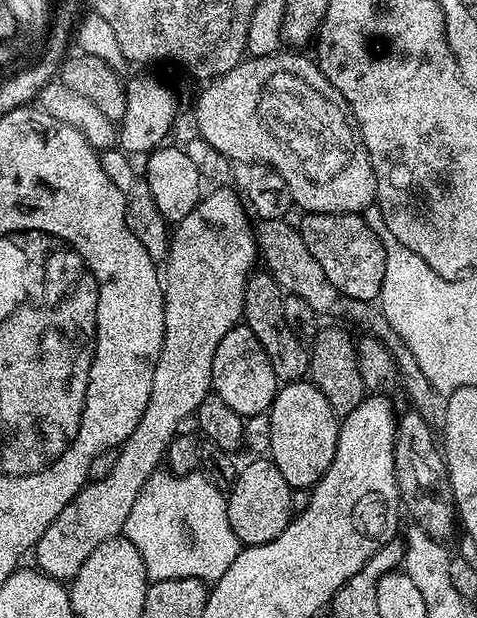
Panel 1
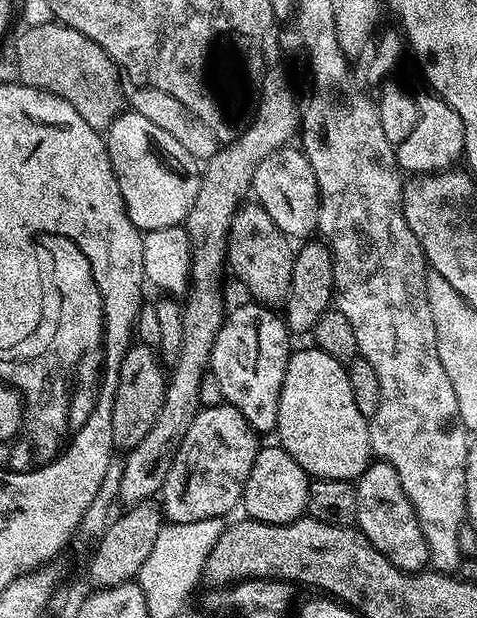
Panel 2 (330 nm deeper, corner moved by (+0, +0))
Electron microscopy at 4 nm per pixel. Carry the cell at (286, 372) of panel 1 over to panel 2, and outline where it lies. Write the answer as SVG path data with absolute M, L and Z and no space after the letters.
M255 202L248 203L237 208L236 217L232 219L228 231L226 264L231 271L232 268L236 271L237 278L244 283L253 301L265 306L276 306L288 294L294 248L289 237L280 233L278 226L274 226L274 218L270 218L264 208Z

